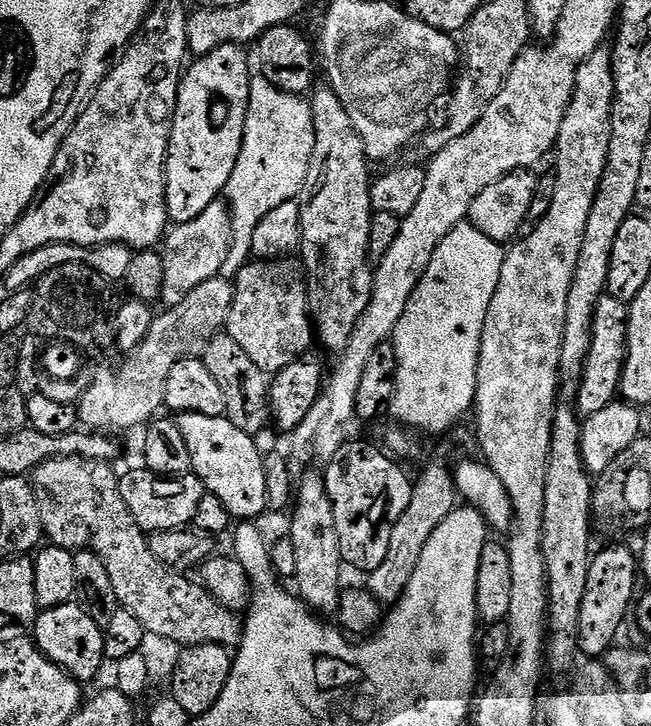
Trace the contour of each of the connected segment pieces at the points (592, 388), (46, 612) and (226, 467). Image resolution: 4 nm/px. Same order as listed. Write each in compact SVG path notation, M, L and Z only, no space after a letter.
M607 294L596 304L588 359L574 399L575 410L581 417L598 414L598 410L617 399L624 360L628 357L628 309L625 301Z
M73 602L43 609L36 618L34 639L46 658L67 670L78 681L94 679L99 674L100 667L105 667L104 629L98 626L98 622L94 622L94 618L90 618L83 603Z
M181 412L175 417L175 421L178 430L182 430L182 434L186 438L186 446L190 446L191 471L204 483L205 489L222 501L222 506L226 506L226 510L232 515L233 521L259 521L259 516L263 512L267 513L269 507L266 498L265 453L260 452L259 446L256 445L257 441L242 430L238 430L238 426L234 426L234 422L230 422L225 415L207 416L206 414Z

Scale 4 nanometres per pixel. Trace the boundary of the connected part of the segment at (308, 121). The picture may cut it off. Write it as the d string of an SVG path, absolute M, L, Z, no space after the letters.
M262 78L253 79L248 99L248 117L244 123L242 150L238 154L234 174L230 174L230 182L224 187L223 199L227 203L228 211L232 214L232 241L228 247L228 256L222 262L221 277L235 278L245 264L253 259L254 226L258 226L258 222L262 222L262 218L266 218L270 210L296 200L299 192L301 195L304 180L308 176L313 150L314 122L311 103L303 96L295 96L278 90L278 86Z

